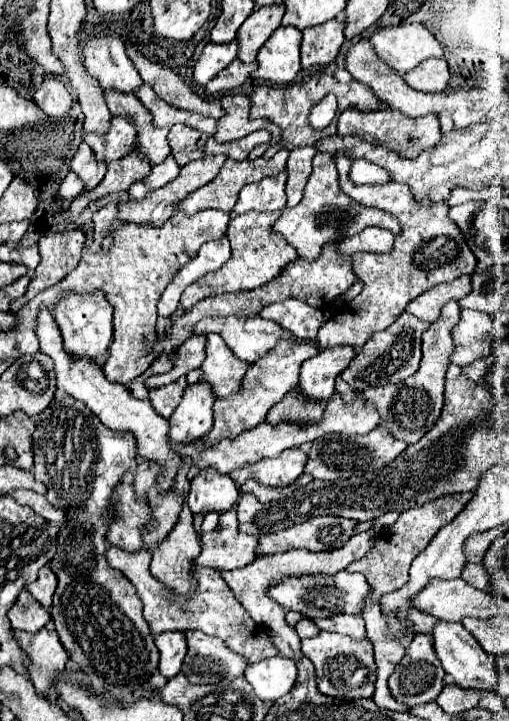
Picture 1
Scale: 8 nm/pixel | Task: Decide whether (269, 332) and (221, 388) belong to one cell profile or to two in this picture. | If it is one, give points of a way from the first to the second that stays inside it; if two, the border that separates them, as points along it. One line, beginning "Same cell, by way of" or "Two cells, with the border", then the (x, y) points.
Two cells, with the border (207, 336), (209, 334), (220, 335), (224, 343), (226, 343), (238, 359), (250, 364)

